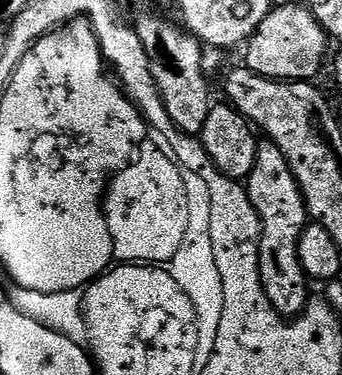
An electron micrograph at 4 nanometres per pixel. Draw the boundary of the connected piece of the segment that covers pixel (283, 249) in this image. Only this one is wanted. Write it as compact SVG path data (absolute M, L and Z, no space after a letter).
M269 142L259 143L256 162L244 187L262 220L262 234L258 241L258 273L264 294L282 317L303 315L312 296L306 271L300 266L298 257L300 234L308 223L306 203L296 178L278 147Z

